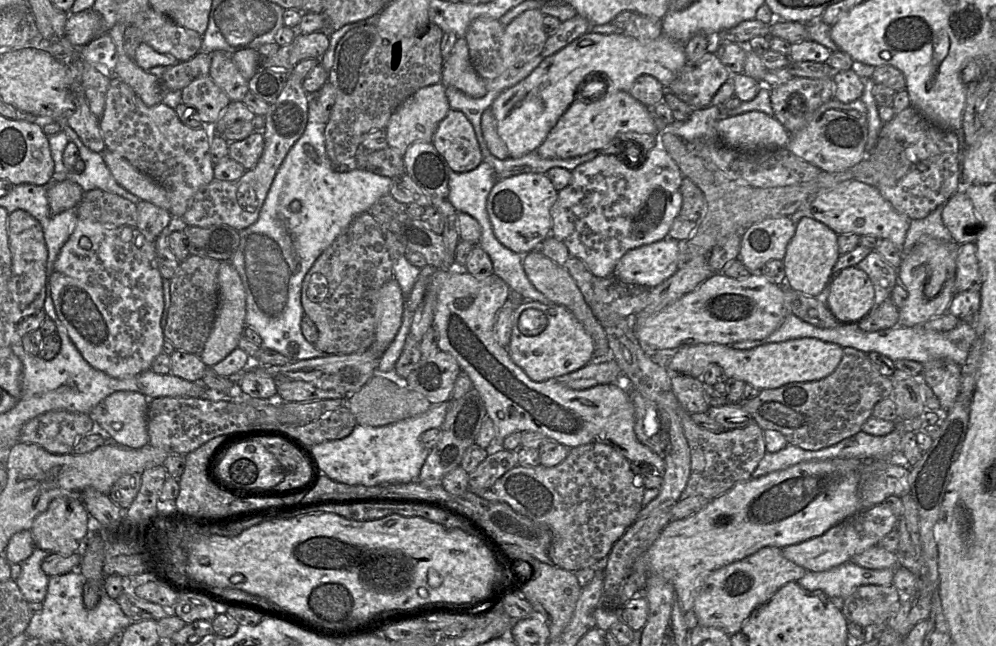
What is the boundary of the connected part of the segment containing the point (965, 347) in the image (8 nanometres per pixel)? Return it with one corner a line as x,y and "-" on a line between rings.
788,314
781,325
766,338
761,340
738,341
730,346
739,350
748,350
765,344
791,339
816,338
824,342
838,344
843,348
852,347
866,354
878,352
890,358
892,361
912,360
925,363
934,359
947,358
958,365
963,365
976,337
977,333
975,329
968,322
960,322
955,328
944,332
927,330
922,325
912,327
897,325
886,330
867,332
860,329
857,323
839,323
834,328
819,328
803,321
794,314

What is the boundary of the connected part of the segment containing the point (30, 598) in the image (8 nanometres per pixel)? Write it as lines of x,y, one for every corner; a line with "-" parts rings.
38,547
21,562
21,573
16,579
20,591
28,602
43,602
47,594
49,576
42,570
43,560
51,553

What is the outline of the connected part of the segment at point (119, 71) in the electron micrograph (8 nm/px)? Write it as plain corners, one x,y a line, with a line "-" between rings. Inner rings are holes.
117,21
108,31
117,53
116,75
127,83
147,106
154,106
162,102
163,88
159,77
149,70
139,67
135,60
130,59
124,51
125,26

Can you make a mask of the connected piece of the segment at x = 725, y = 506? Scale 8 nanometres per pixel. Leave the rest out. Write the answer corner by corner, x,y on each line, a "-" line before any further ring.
857,458
850,459
828,459
828,460
811,460
804,461
793,466
790,466
783,470
774,471
763,475
758,478
750,478
744,481
736,483
731,489
722,495
709,501
709,503
698,513
681,520
672,520
665,528
662,530
661,534
657,540
652,544
652,546
646,552
646,563
647,563
647,578
650,574
662,575
666,578
673,586
675,591
675,600
680,602
680,606
684,613
693,610
695,596
702,585
702,580
711,571
719,569
730,563
740,561
764,547
778,547
784,548
793,544
797,544
814,537
821,536
827,530
833,526
839,524
846,518
856,514
860,511
860,495
859,487
864,474
866,462
869,460
861,460

